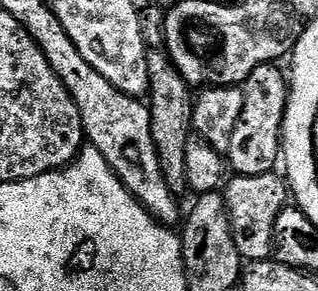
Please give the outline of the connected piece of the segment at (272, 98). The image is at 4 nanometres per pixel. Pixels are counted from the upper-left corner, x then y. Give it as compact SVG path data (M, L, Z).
M275 63L257 67L257 71L253 71L253 75L249 75L249 79L241 86L245 95L245 107L241 107L241 119L237 119L237 128L233 130L233 143L229 143L229 151L225 155L230 168L240 177L265 175L276 168L275 164L280 164L289 77L279 68Z

